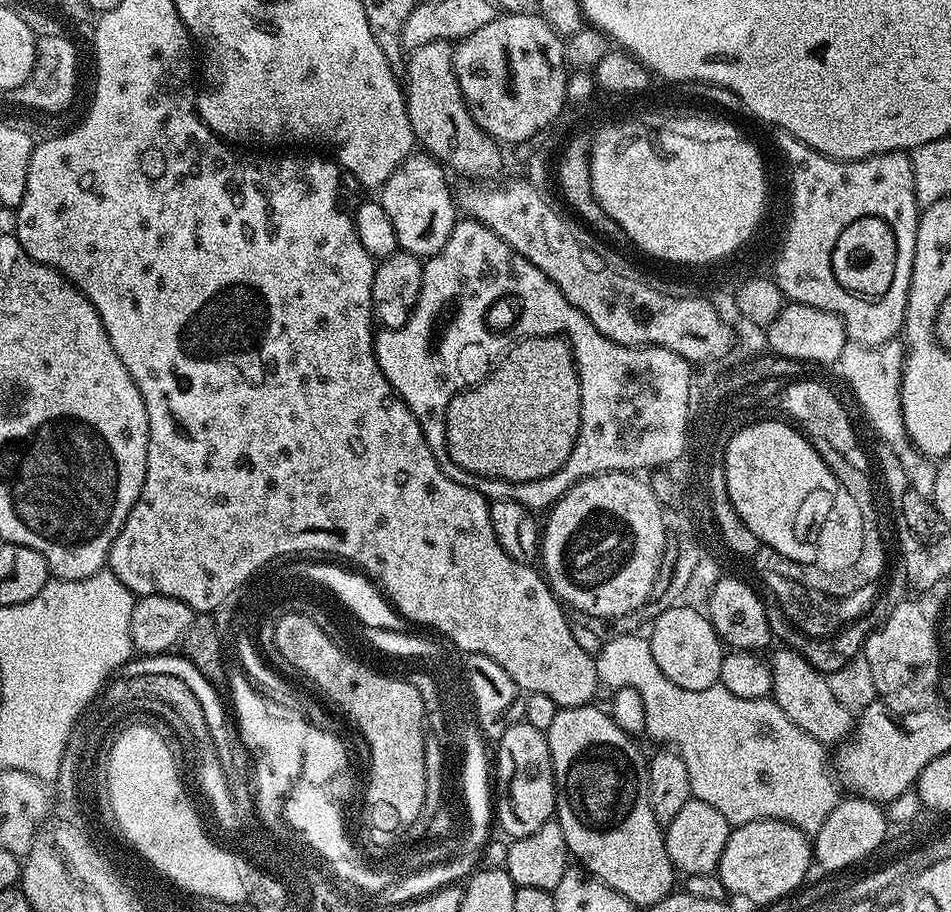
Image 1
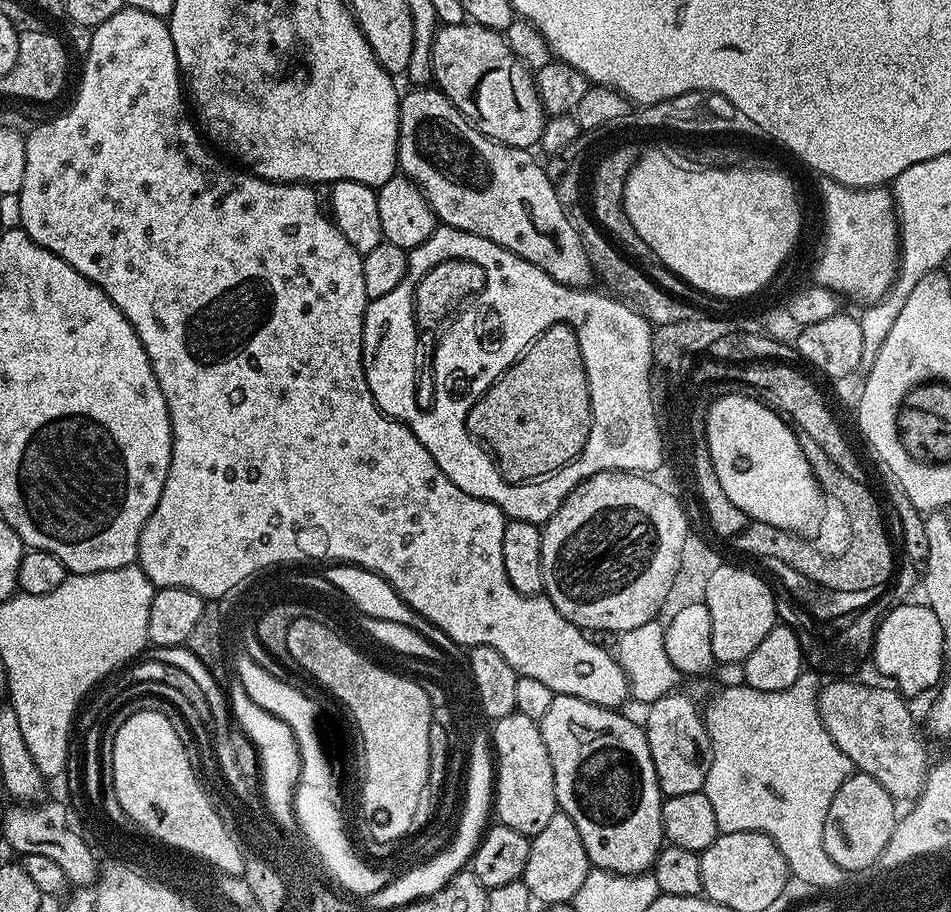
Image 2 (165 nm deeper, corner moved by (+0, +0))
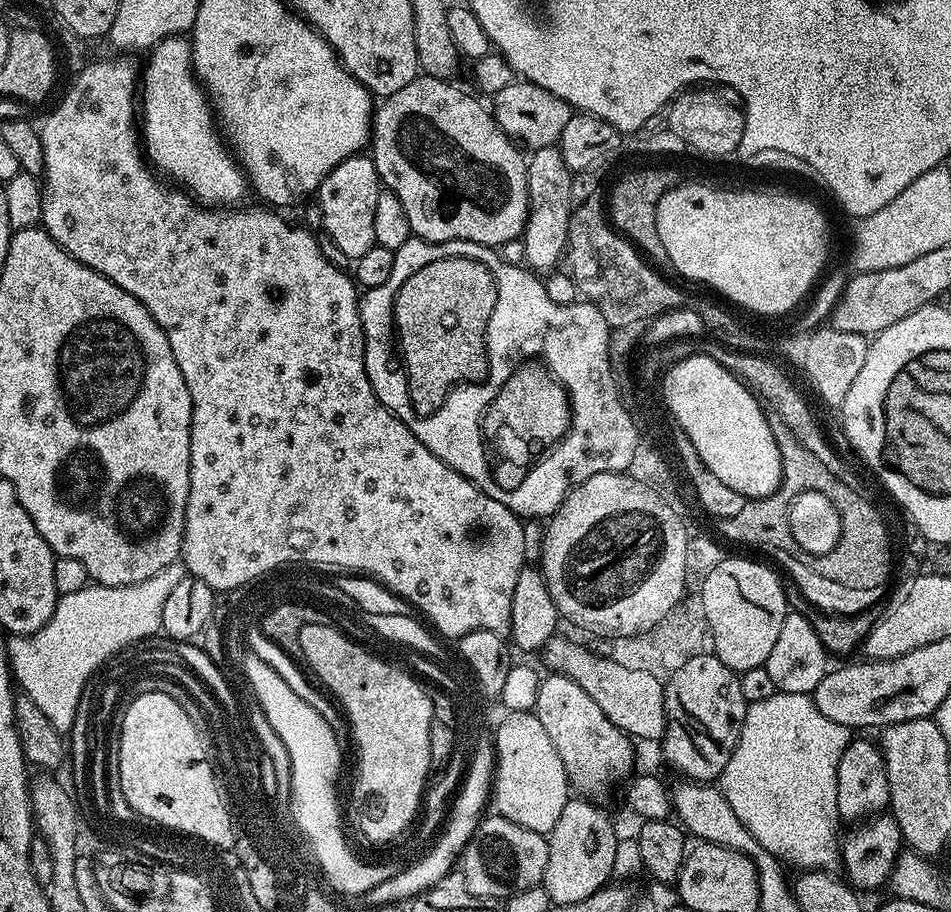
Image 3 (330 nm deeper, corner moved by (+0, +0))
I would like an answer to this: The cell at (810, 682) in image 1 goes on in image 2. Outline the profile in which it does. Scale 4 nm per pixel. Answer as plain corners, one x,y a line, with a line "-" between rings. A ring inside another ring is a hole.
832,678
821,687
816,705
822,722
830,738
834,738
834,746
850,758
855,771
870,774
874,782
882,782
893,800
915,801
924,788
930,761
928,748
908,709
909,701
895,687
871,688
856,682
852,678

